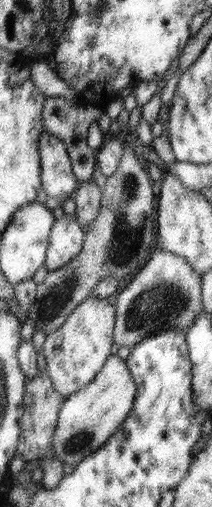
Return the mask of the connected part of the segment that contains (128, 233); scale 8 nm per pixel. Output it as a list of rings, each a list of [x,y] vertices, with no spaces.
[[[124,144],[125,150],[117,172],[107,177],[100,210],[88,228],[82,252],[66,266],[48,271],[45,280],[38,284],[35,300],[28,309],[28,318],[33,322],[35,331],[42,330],[50,335],[58,330],[103,279],[113,277],[118,280],[127,274],[139,272],[146,266],[145,262],[149,260],[153,246],[156,246],[158,212],[153,210],[153,182],[147,182],[149,176],[135,154],[135,146]]]

